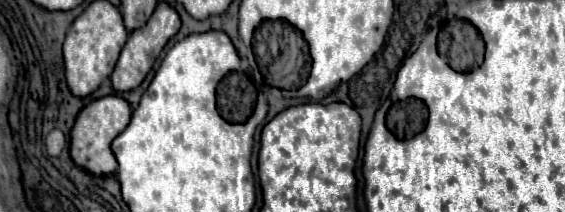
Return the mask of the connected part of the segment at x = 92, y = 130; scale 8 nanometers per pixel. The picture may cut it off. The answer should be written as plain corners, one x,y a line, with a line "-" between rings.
106,95
92,103
88,103
76,117
76,123
72,127
72,141
70,141
70,155
78,167
84,167
96,175
112,175
118,167
118,161
110,149
112,139
124,131
124,127
130,123
130,103
118,95

